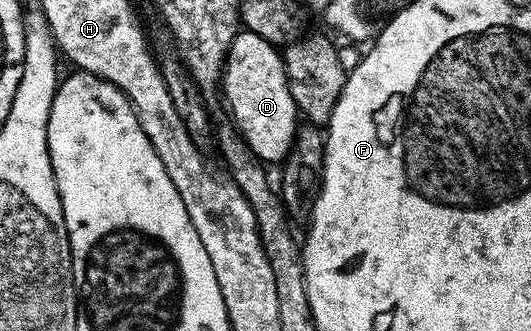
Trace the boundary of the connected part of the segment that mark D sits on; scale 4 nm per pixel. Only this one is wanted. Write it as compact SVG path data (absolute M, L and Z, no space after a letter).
M241 29L228 49L222 71L224 102L232 109L231 121L261 163L283 163L296 140L298 107L290 92L288 72L281 51L254 32Z

